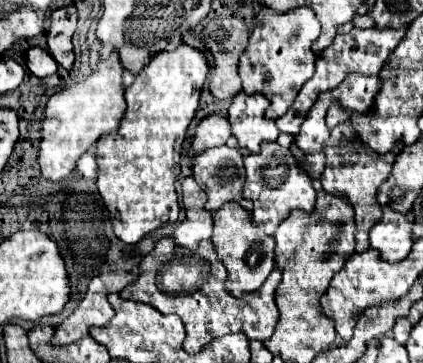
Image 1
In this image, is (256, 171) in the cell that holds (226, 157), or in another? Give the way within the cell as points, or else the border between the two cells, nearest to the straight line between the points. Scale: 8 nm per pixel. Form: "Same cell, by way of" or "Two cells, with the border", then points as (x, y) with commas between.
Two cells, with the border (244, 158), (246, 178), (243, 186), (243, 194), (246, 199), (253, 201), (254, 208), (252, 212)

